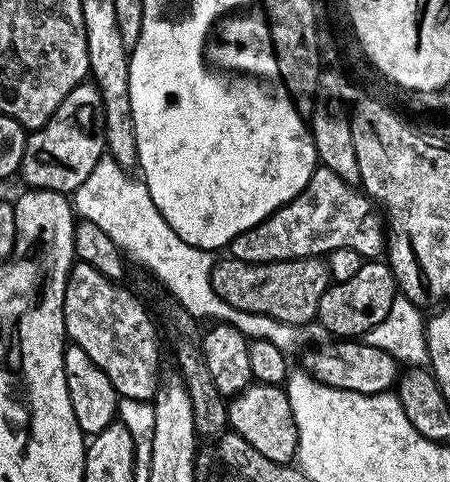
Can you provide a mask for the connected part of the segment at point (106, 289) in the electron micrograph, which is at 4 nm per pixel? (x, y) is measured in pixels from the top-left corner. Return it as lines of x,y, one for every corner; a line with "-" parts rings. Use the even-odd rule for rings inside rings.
77,261
68,274
68,283
64,293
64,333
71,345
82,348
106,376
110,376
110,384
114,384
120,398
152,402
155,399
160,378
160,342
156,339
156,328
148,310
120,282
112,282
98,268
90,268
90,264

